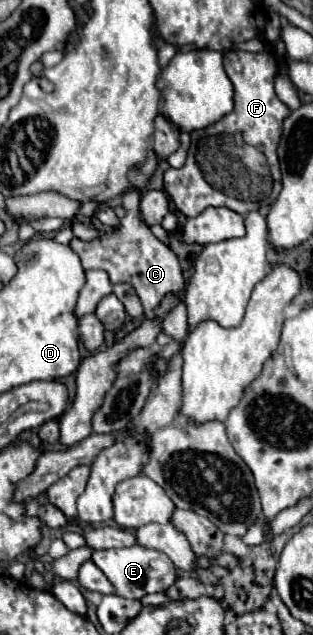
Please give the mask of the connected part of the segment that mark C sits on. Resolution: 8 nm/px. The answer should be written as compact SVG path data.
M153 149L147 151L147 157L143 163L131 167L127 179L129 179L129 189L121 195L123 197L123 209L125 209L125 217L121 219L119 229L111 229L103 239L95 239L95 241L79 241L79 239L71 239L71 247L73 251L81 257L83 269L105 269L109 273L111 283L129 283L137 289L137 295L145 307L145 317L147 319L155 319L155 309L159 307L161 299L165 295L177 295L179 301L177 305L171 309L169 317L161 319L161 331L167 333L171 339L175 339L177 343L185 343L185 337L189 335L189 323L187 323L187 307L185 307L185 279L183 279L183 271L179 265L177 255L165 245L161 243L151 229L145 225L145 221L141 219L139 213L139 201L141 201L141 189L149 183L153 171L157 169L159 159L155 157Z

